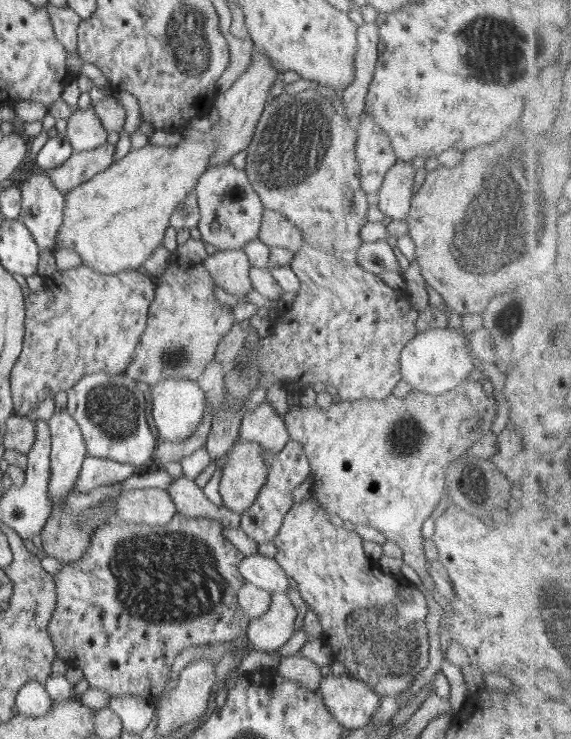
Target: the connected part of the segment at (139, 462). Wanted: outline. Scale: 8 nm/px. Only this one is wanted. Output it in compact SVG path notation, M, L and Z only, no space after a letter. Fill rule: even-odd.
M92 373L78 380L67 390L67 394L66 409L79 425L87 456L134 467L151 464L158 440L154 438L146 420L146 400L143 391L137 386L137 381L126 373Z

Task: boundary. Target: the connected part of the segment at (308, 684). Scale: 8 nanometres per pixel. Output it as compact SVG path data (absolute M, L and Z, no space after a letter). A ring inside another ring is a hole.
M302 654L282 658L276 670L286 679L309 690L318 690L320 681L323 679L318 664Z

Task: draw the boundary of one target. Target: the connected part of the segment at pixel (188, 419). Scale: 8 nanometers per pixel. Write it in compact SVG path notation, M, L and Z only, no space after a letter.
M168 377L151 386L151 392L152 416L160 439L180 443L180 440L192 437L206 409L206 396L197 381Z

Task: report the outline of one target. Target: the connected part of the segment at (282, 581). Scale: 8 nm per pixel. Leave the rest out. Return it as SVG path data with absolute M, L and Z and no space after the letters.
M261 552L245 556L238 571L246 581L268 591L270 594L288 590L289 581L275 558L266 558Z

